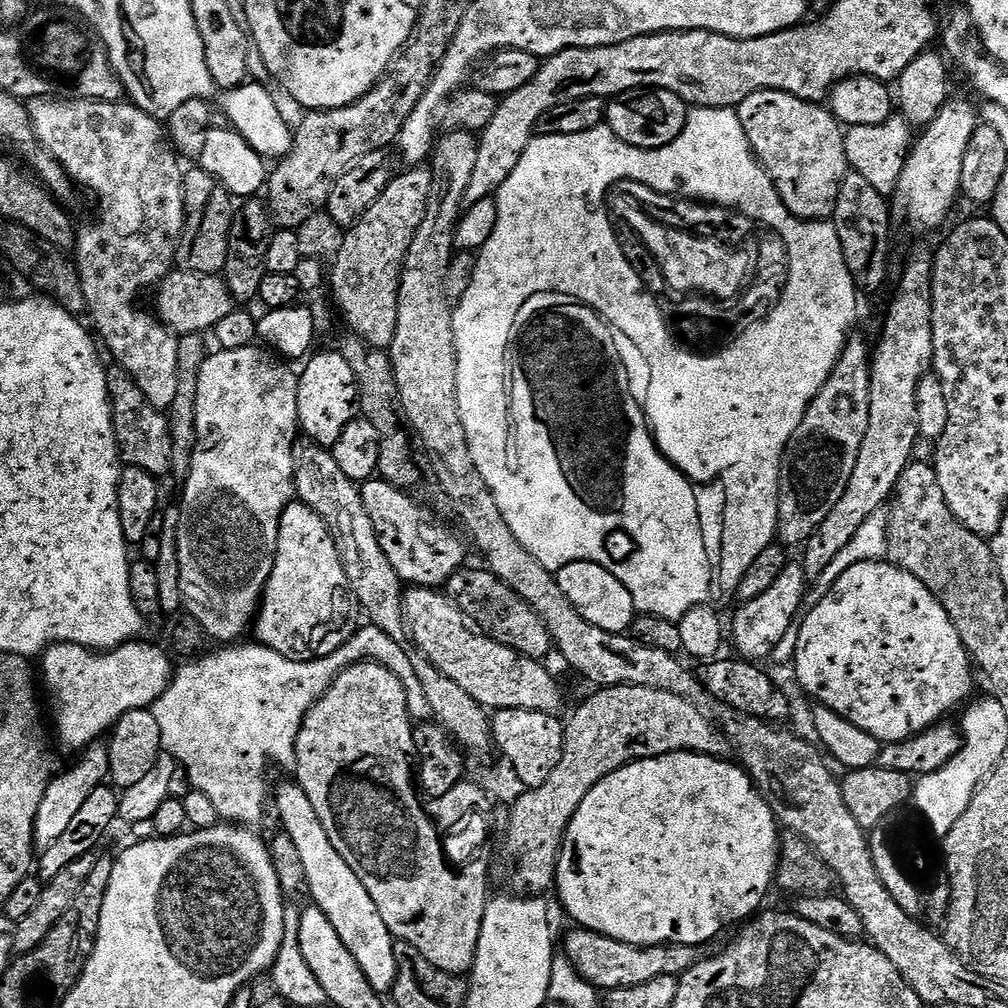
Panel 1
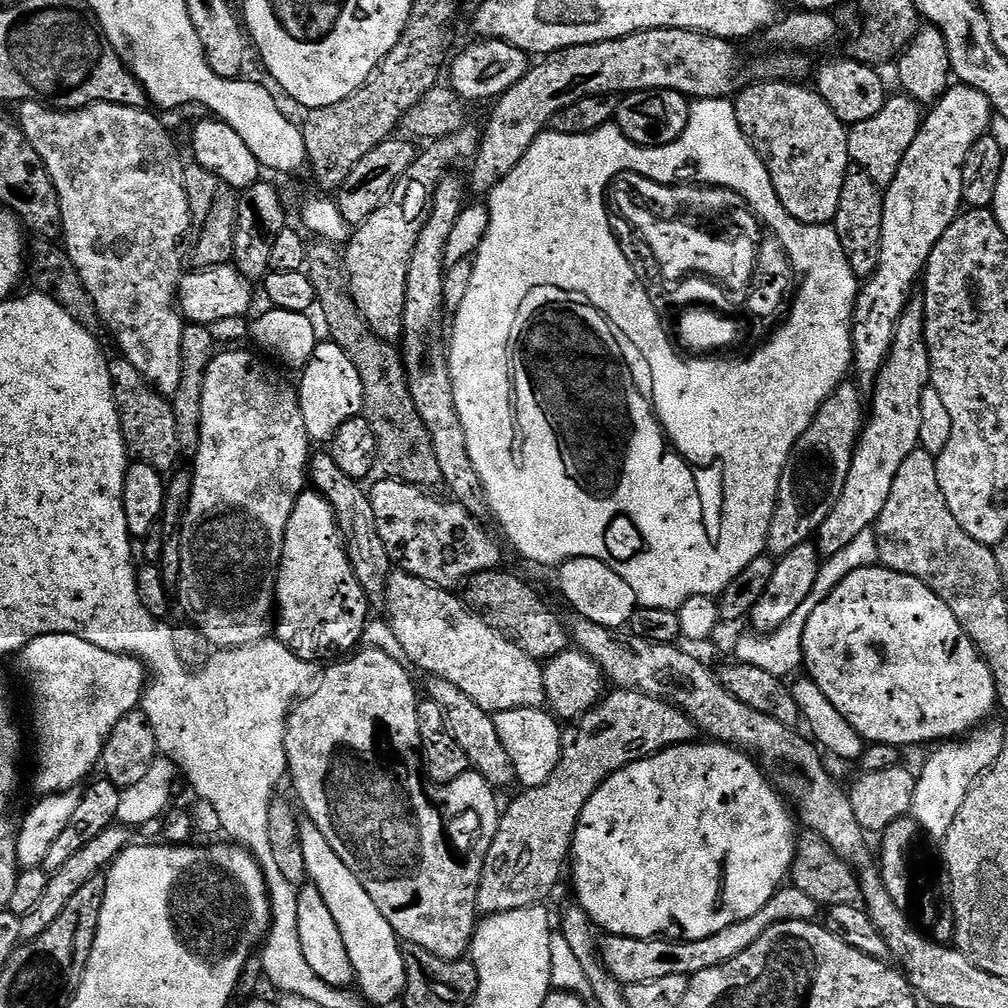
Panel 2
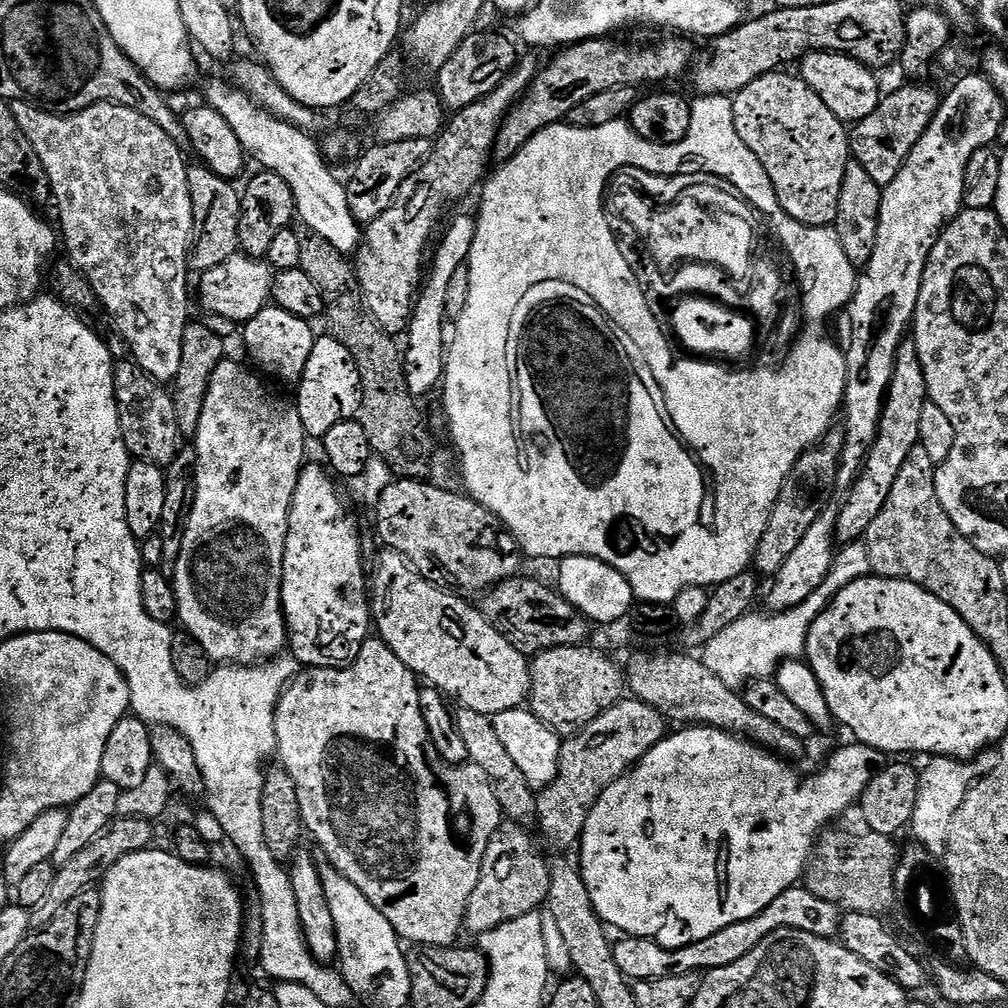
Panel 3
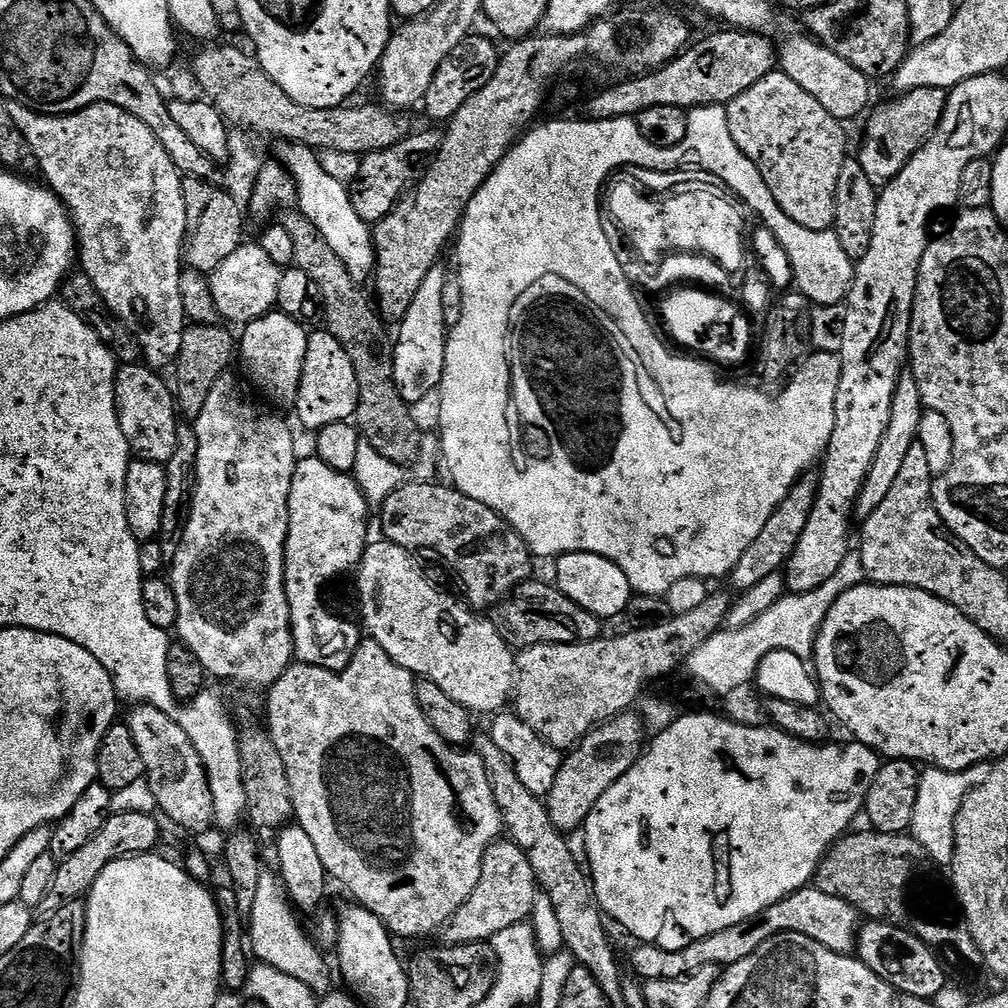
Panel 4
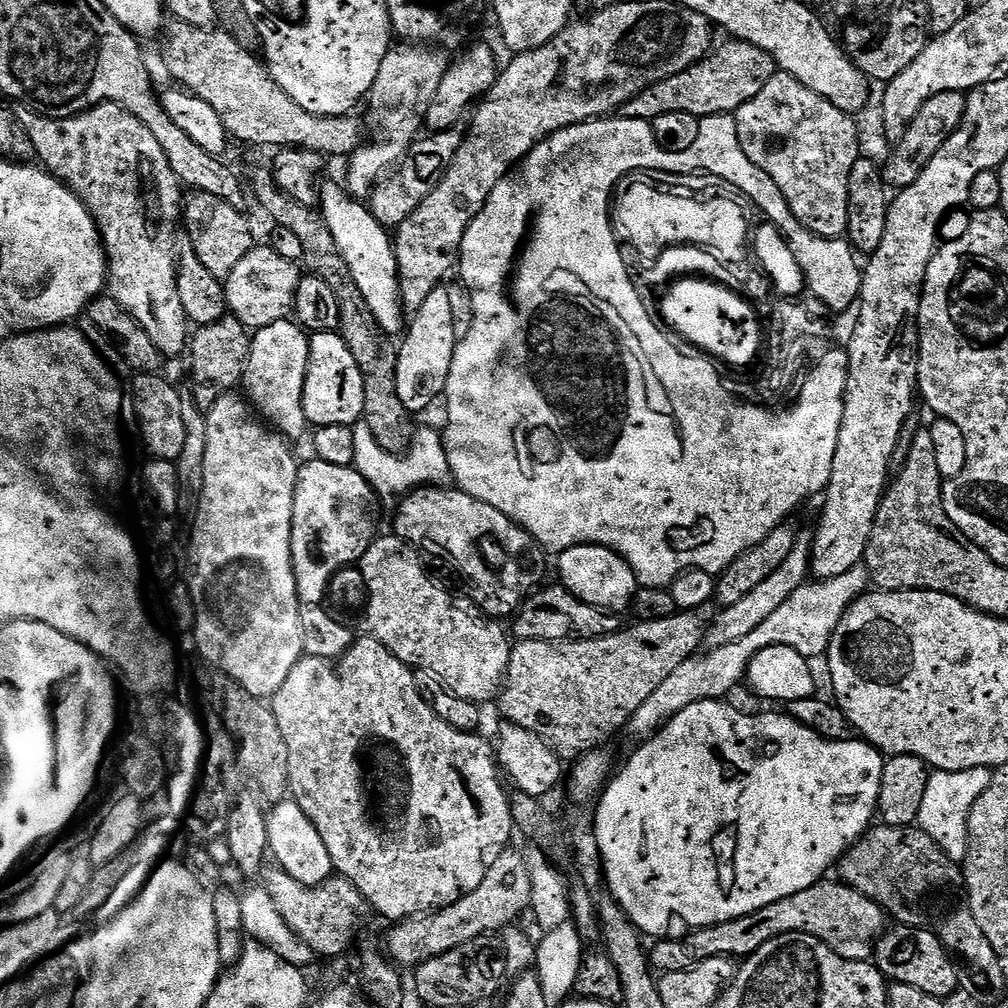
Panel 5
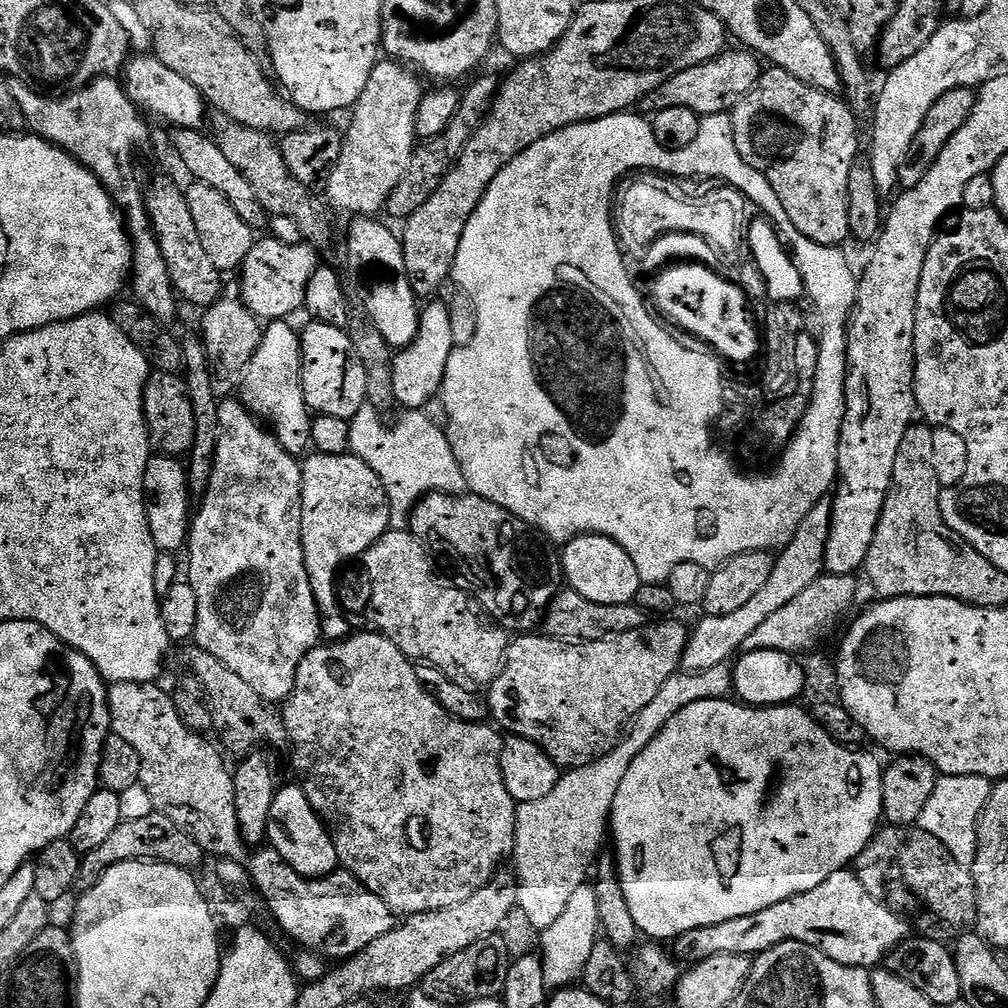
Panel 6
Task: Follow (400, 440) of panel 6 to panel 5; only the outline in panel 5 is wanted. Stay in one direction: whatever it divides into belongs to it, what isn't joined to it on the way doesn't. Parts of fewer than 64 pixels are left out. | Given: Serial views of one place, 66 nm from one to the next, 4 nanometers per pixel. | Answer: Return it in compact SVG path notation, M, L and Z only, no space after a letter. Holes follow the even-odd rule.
M360 422L354 428L355 469L368 479L377 493L389 492L395 498L403 497L414 488L421 486L440 486L449 479L448 455L439 431L424 428L415 433L410 441L410 447L403 455L389 452L376 441L376 436L368 425ZM412 448L412 449L411 449ZM409 451L409 452L408 452ZM408 452L408 453L407 453ZM405 455L405 456L404 456ZM404 456L404 457L403 457ZM445 479L445 480L444 480Z

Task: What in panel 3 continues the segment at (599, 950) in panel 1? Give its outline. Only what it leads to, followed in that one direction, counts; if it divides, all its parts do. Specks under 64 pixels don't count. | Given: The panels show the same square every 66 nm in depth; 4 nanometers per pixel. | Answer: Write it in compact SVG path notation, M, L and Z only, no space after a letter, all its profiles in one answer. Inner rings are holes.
M803 886L788 888L766 910L754 914L754 918L746 918L742 922L734 922L726 926L726 930L718 930L718 934L710 934L710 938L692 940L681 948L663 948L656 938L642 936L629 936L617 939L612 945L612 957L618 962L618 970L629 982L638 980L657 980L658 978L674 978L678 974L700 974L712 972L722 966L730 966L738 962L738 958L746 958L762 938L774 934L783 928L794 930L806 930L806 934L815 936L835 937L840 931L840 917L842 913L836 905L830 902L822 902L822 898L814 898L810 890Z

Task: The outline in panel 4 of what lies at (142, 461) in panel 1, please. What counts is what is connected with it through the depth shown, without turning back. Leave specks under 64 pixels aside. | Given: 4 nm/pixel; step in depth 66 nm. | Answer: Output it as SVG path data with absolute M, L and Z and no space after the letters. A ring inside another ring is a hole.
M147 363L128 364L116 374L116 410L120 413L120 425L126 434L131 451L139 459L151 460L154 464L164 464L174 458L178 449L178 430L182 425L182 416L178 411L178 401L173 389L163 380L159 371L153 370Z

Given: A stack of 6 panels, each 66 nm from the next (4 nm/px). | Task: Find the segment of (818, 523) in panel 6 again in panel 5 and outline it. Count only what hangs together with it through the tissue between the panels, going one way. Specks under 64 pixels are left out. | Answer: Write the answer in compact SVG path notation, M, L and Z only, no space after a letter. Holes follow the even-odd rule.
M797 535L794 550L790 550L790 558L786 558L786 562L782 562L782 566L778 566L778 570L770 574L766 582L762 582L762 586L750 590L750 594L746 594L742 602L734 602L734 606L723 609L715 617L706 637L709 649L729 645L730 642L746 637L750 630L758 630L758 626L762 626L762 622L766 622L766 618L770 618L770 614L774 614L774 610L778 610L778 606L782 606L782 602L786 602L786 598L794 594L794 590L804 587L812 567L812 539L811 535Z

